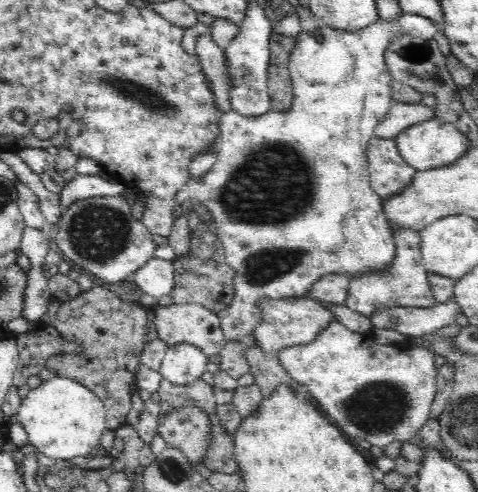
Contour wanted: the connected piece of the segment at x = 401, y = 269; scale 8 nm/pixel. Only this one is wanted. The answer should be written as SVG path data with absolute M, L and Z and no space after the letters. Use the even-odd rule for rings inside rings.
M399 223L391 228L392 238L396 243L392 262L388 262L388 266L384 266L382 270L370 267L369 270L361 271L349 282L348 296L344 304L366 316L382 309L408 306L426 307L437 302L432 297L432 289L430 289L428 280L429 272L426 270L421 255L422 235L411 226L399 226Z

